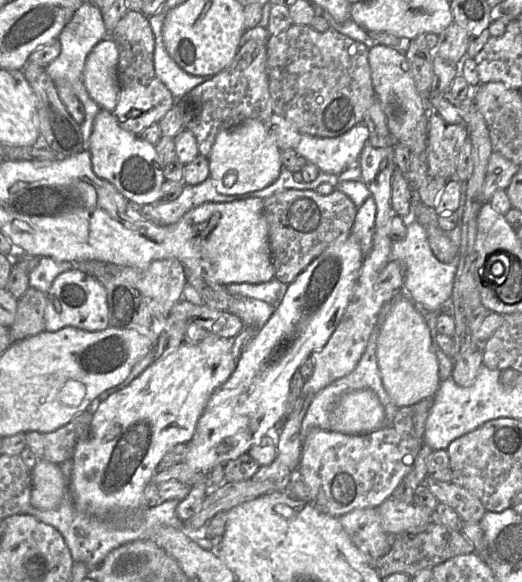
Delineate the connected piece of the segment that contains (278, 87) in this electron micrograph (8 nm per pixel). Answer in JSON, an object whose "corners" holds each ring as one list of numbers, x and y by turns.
{"corners":[[292,24,287,30,270,35,267,39,267,75,269,79,269,92,272,98,273,112,282,116,293,124,301,134,309,134,318,137,338,137,355,125,364,121,364,115,369,107,375,102,376,94,371,80,371,71,368,61,369,48,363,43,351,39,350,37,337,32,334,28,329,28,325,32,316,31,311,25]]}

